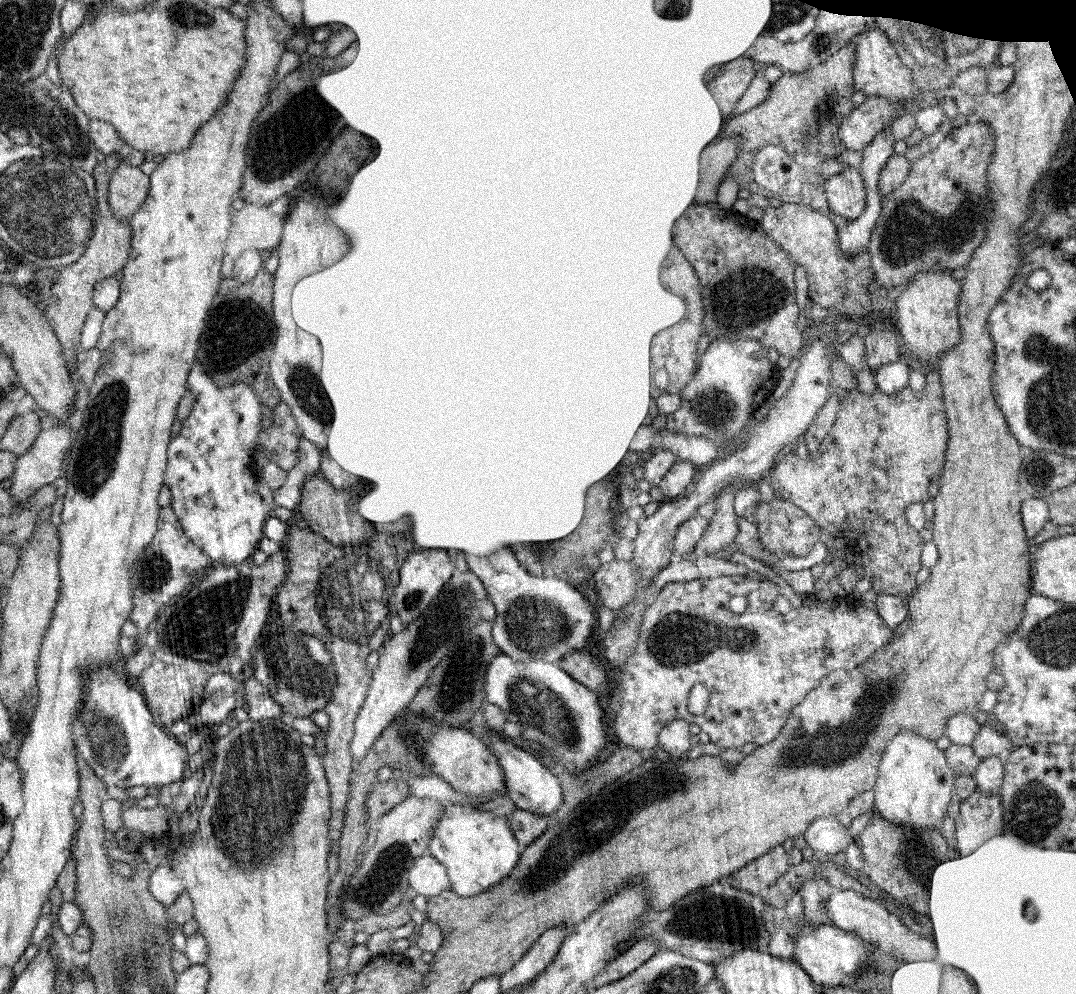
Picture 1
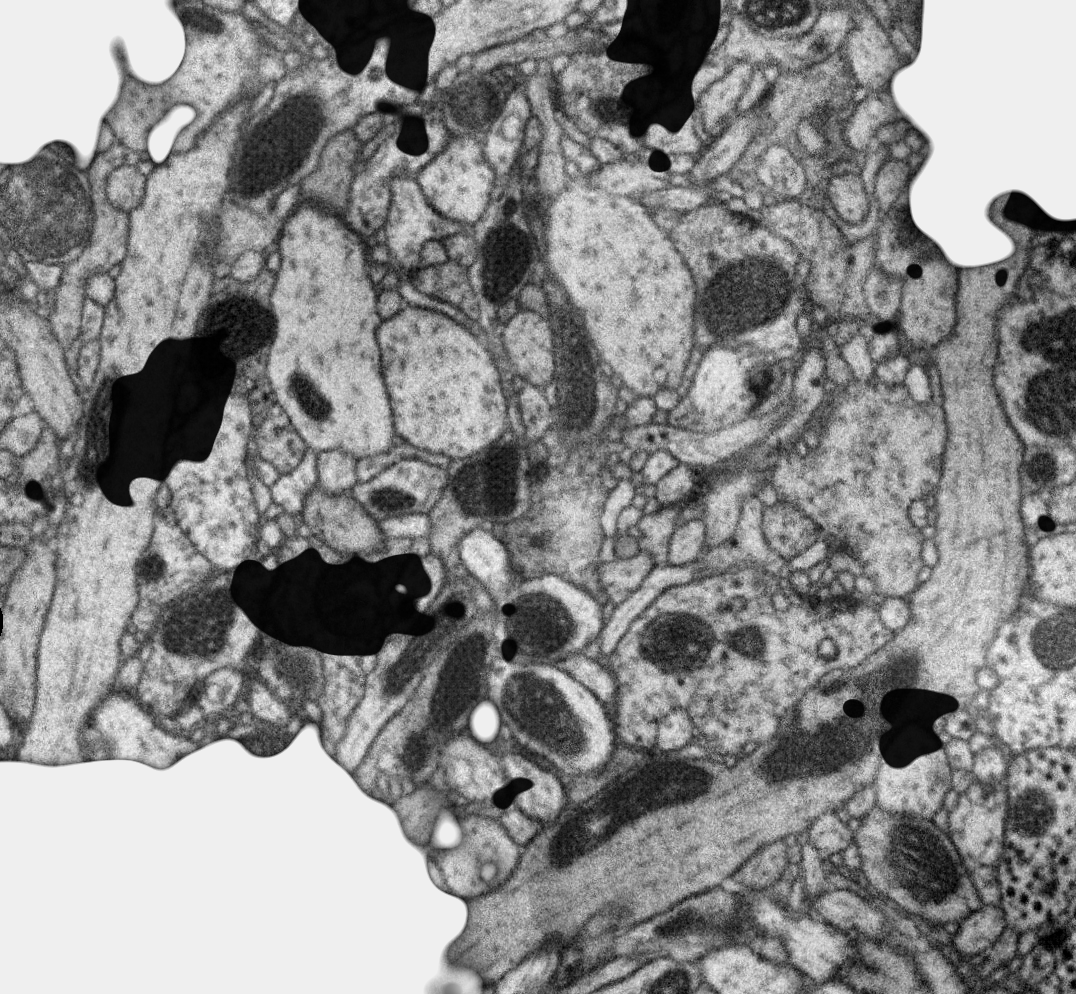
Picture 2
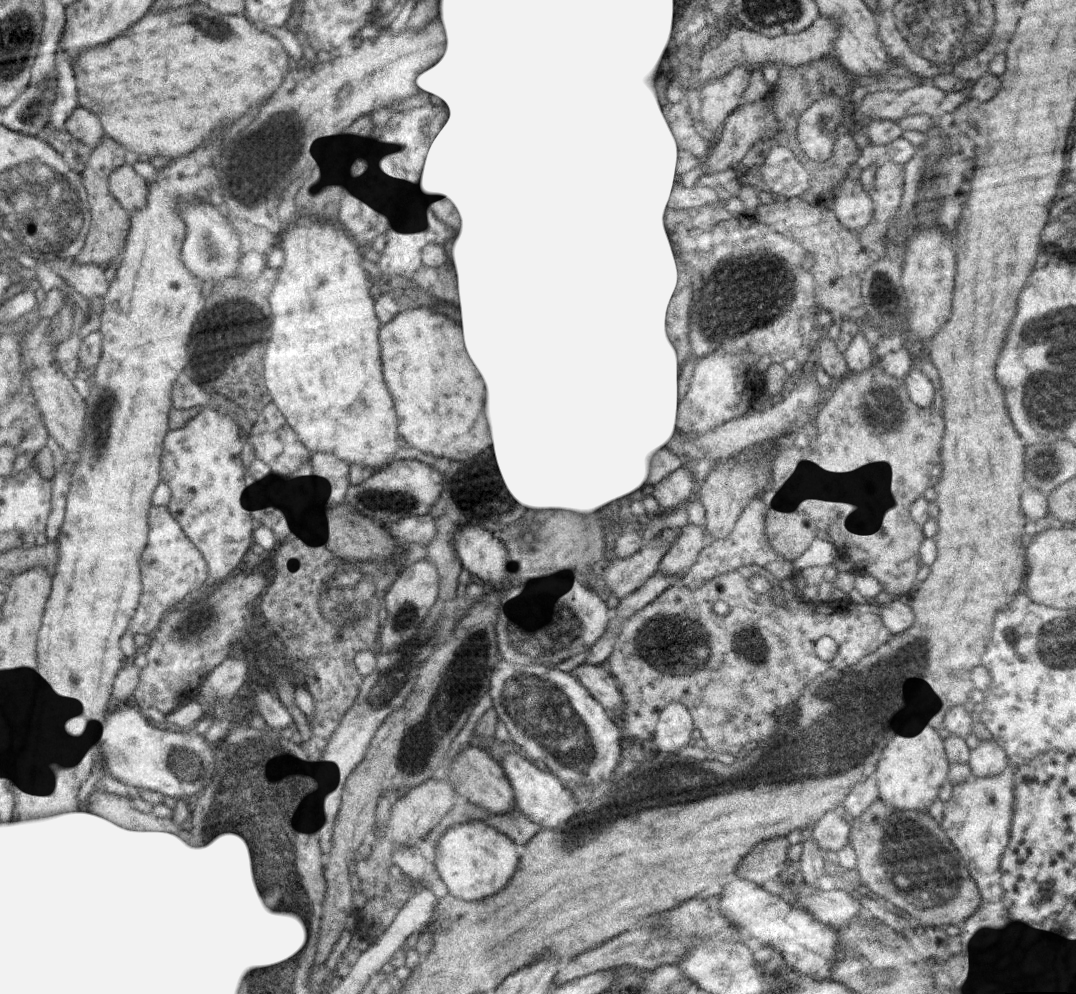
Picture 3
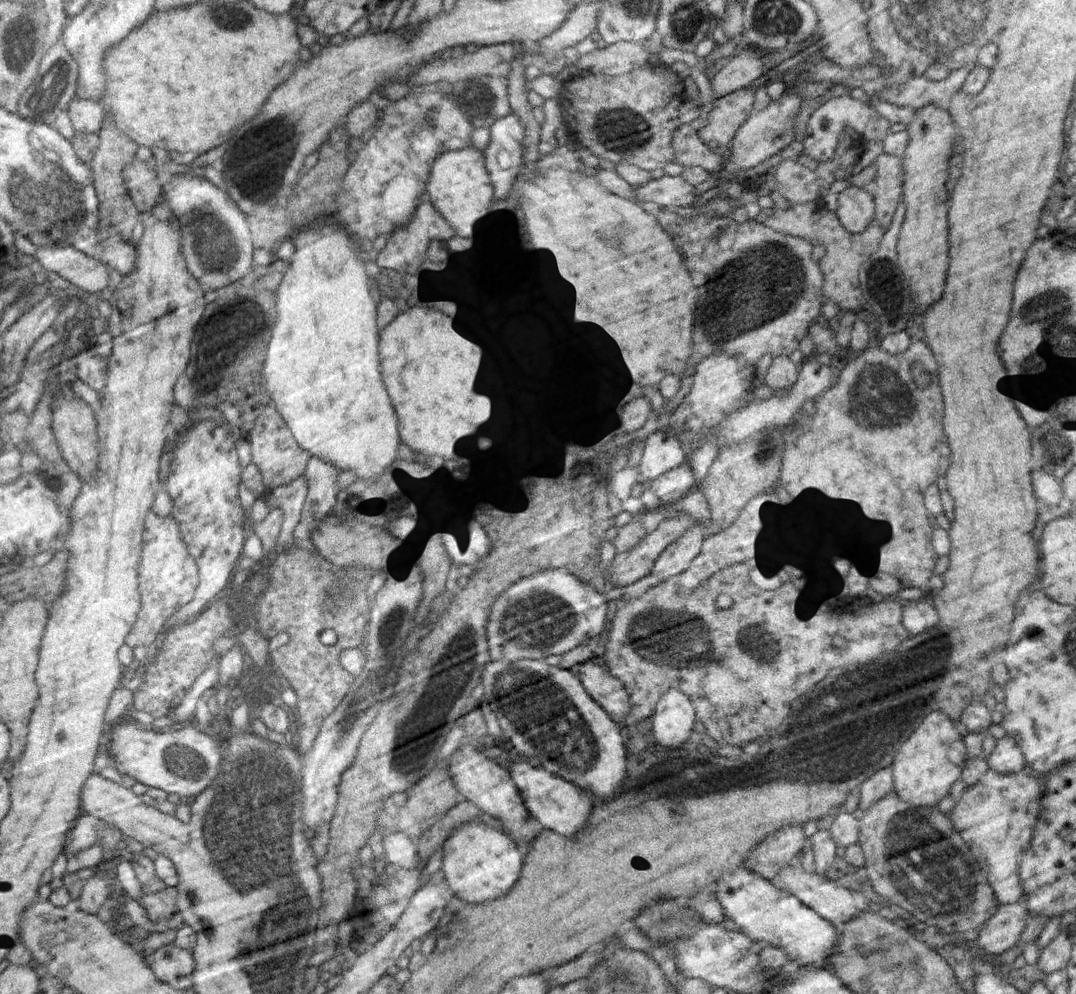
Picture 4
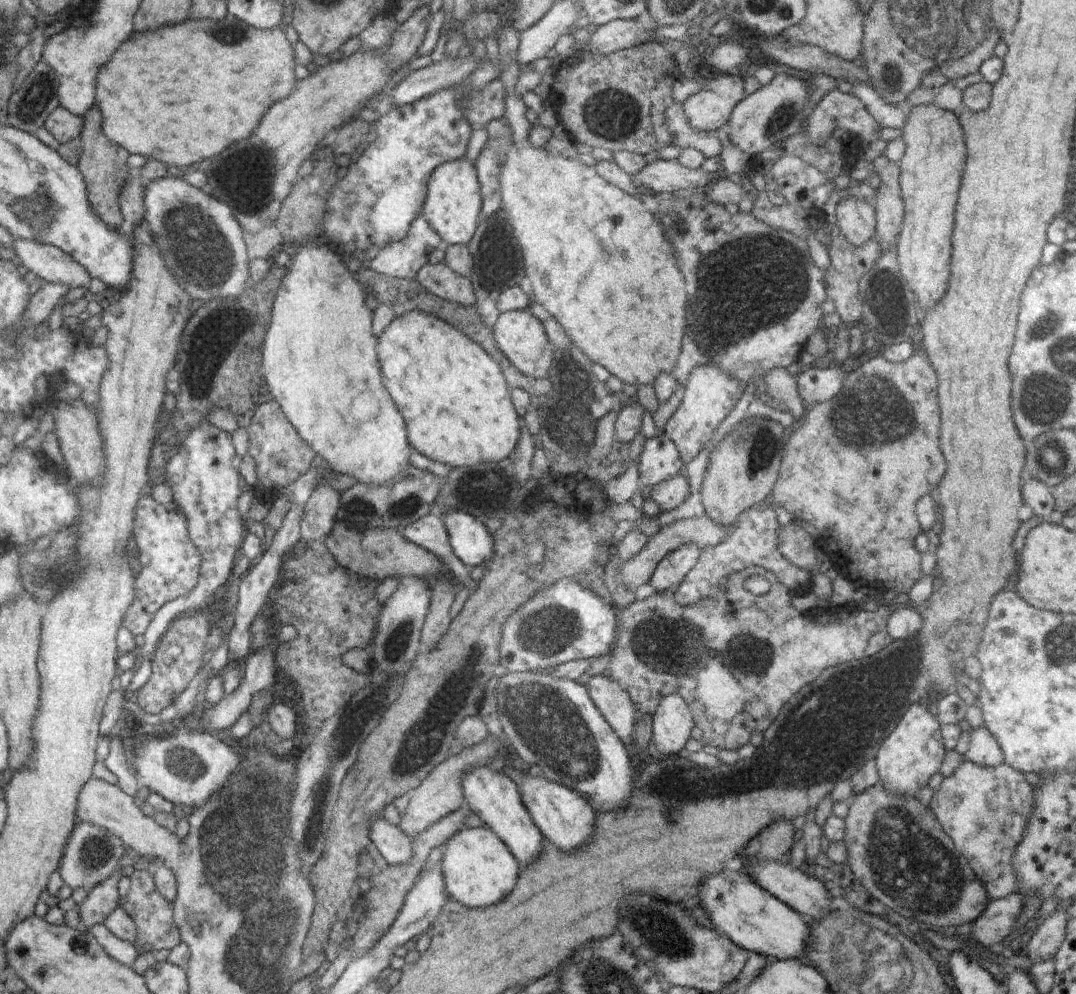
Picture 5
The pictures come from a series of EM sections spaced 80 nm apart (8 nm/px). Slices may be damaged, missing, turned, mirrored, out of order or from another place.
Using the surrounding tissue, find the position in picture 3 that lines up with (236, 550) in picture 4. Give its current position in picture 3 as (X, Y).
(240, 541)

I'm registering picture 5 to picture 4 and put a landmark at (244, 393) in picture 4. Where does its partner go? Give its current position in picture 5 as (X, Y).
(242, 390)

